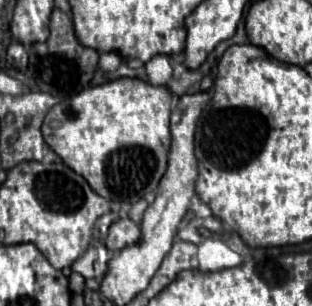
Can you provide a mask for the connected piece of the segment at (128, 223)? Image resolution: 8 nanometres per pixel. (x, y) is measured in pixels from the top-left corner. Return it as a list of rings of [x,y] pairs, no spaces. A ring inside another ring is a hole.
[[[126,216],[126,218],[118,218],[116,222],[112,222],[106,238],[106,246],[112,252],[118,252],[126,246],[136,244],[140,238],[140,228]]]

